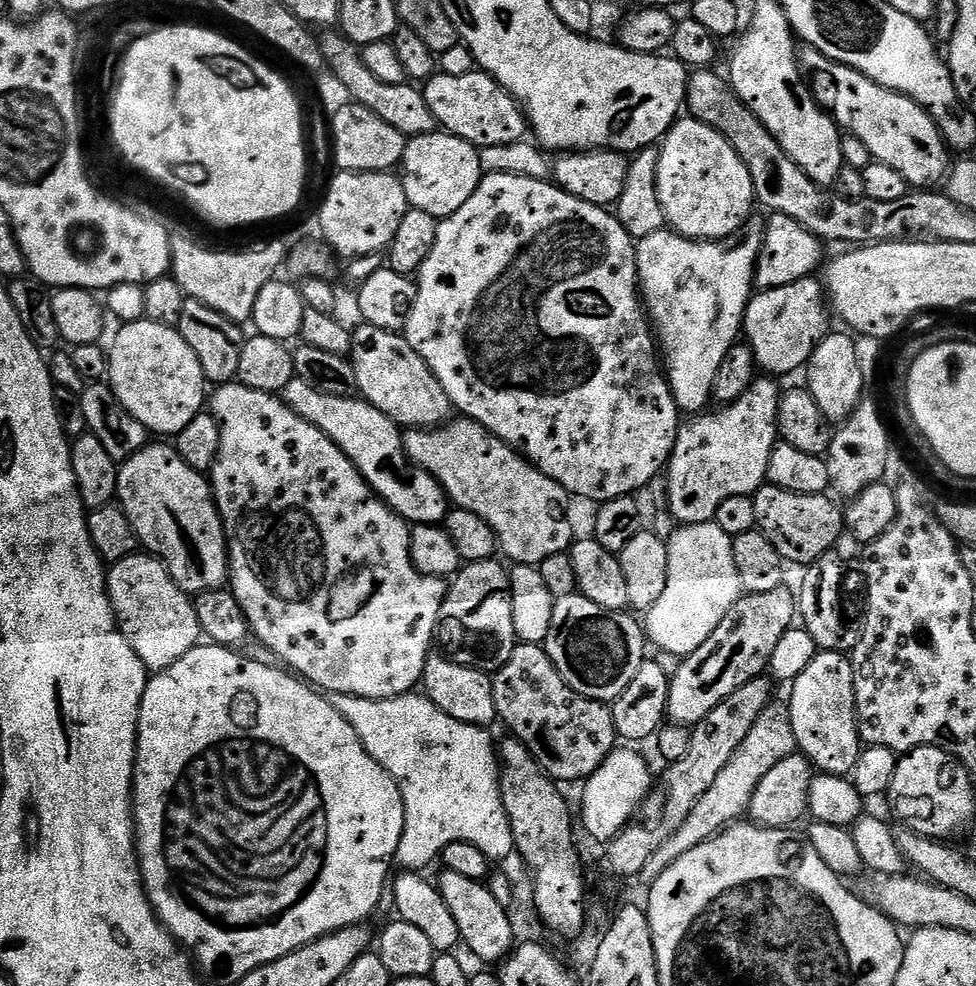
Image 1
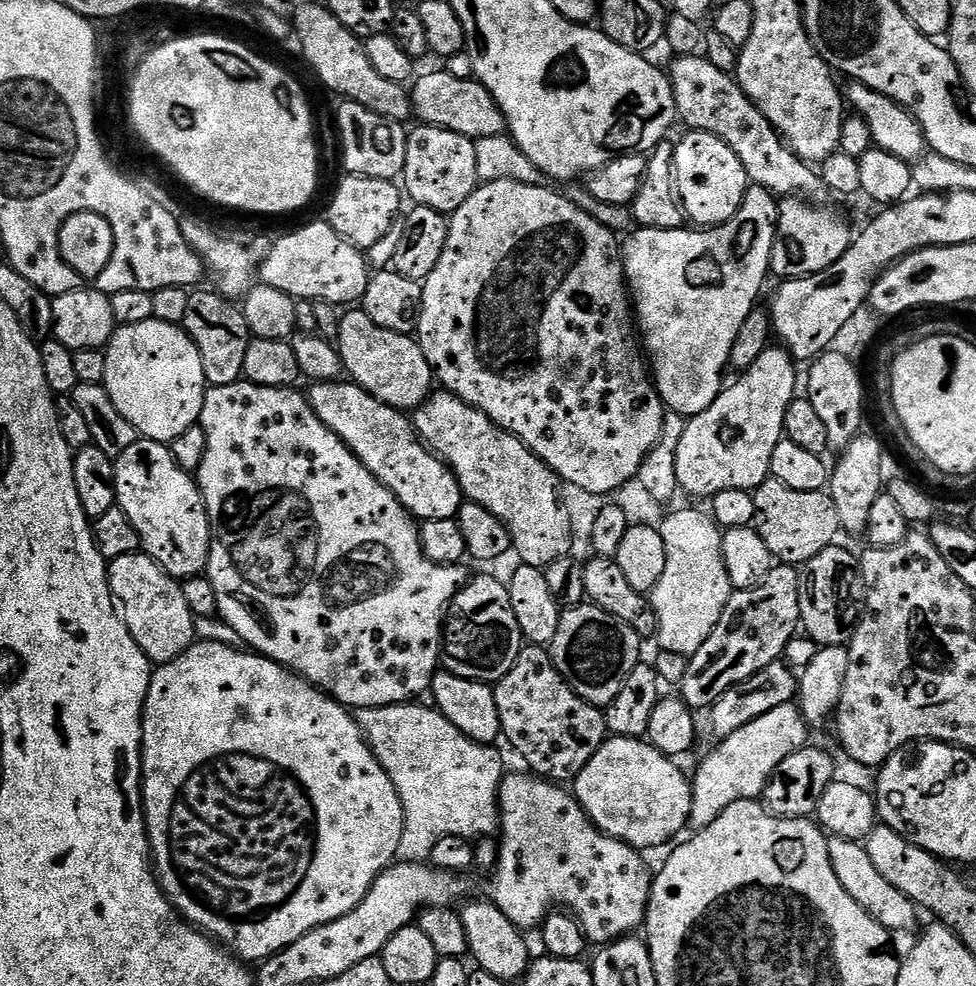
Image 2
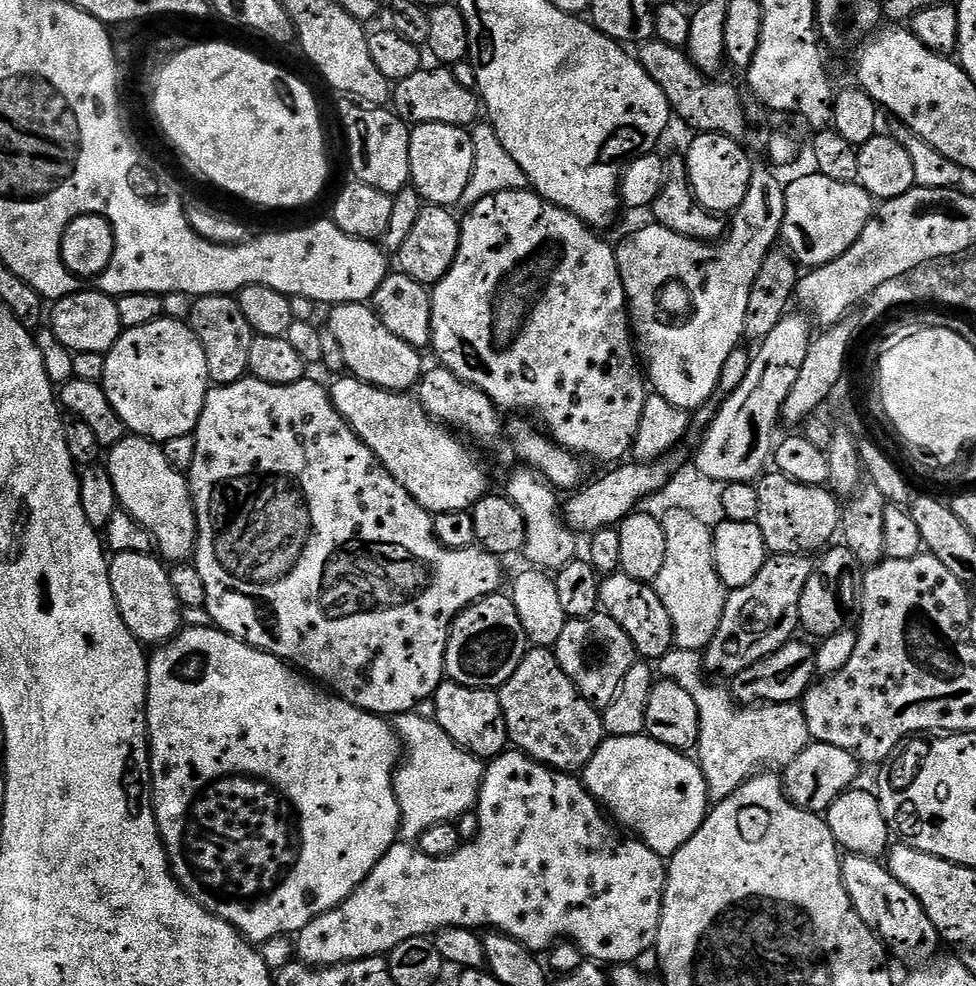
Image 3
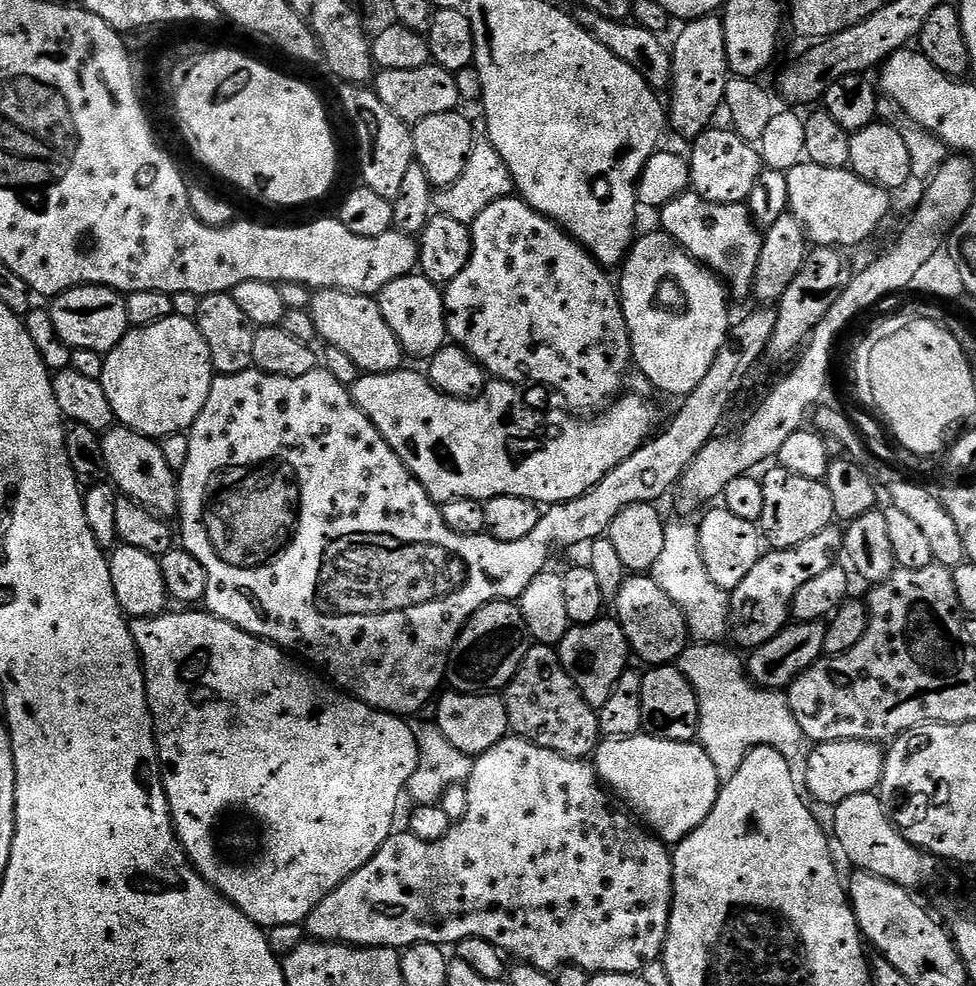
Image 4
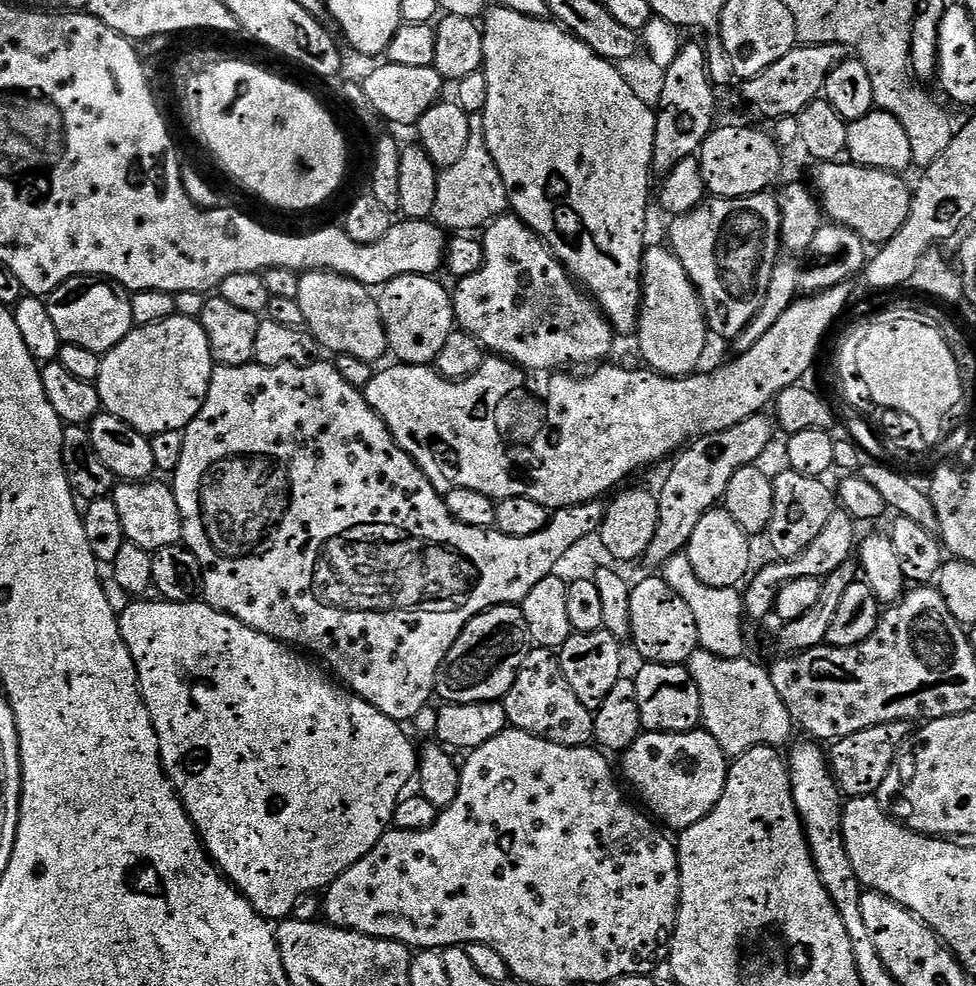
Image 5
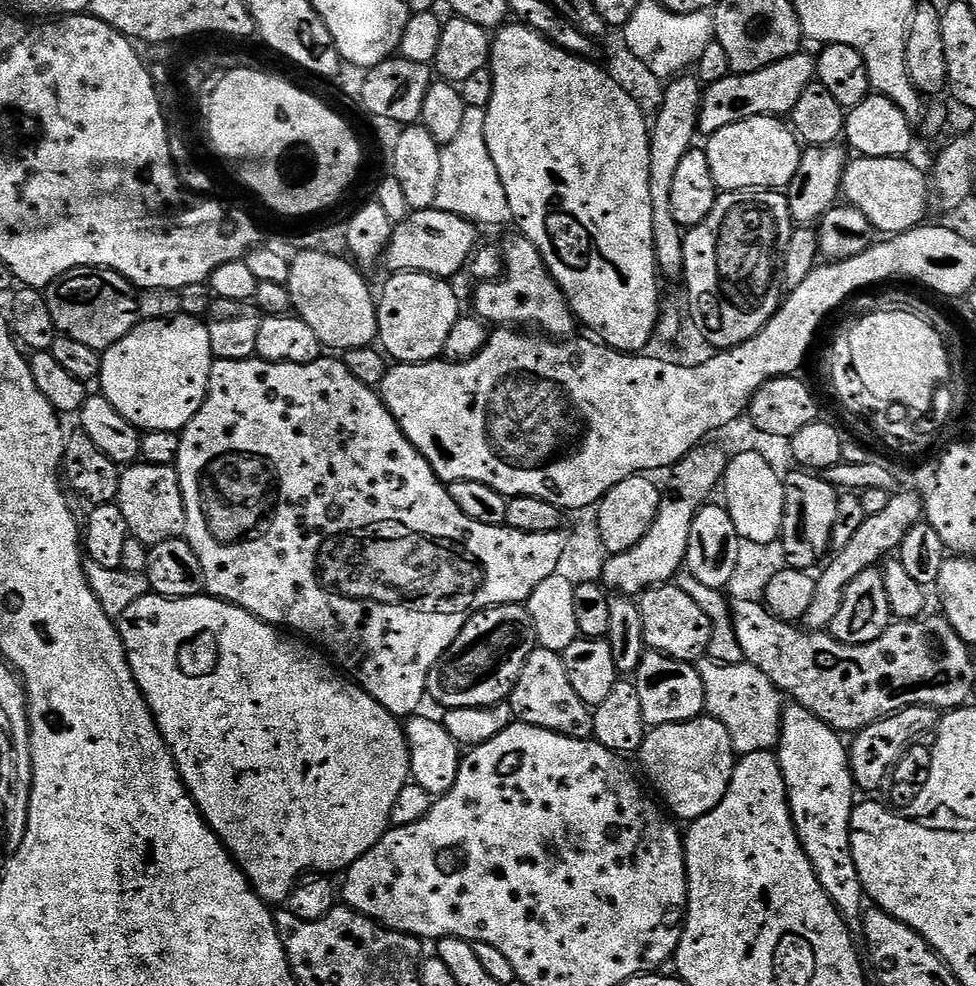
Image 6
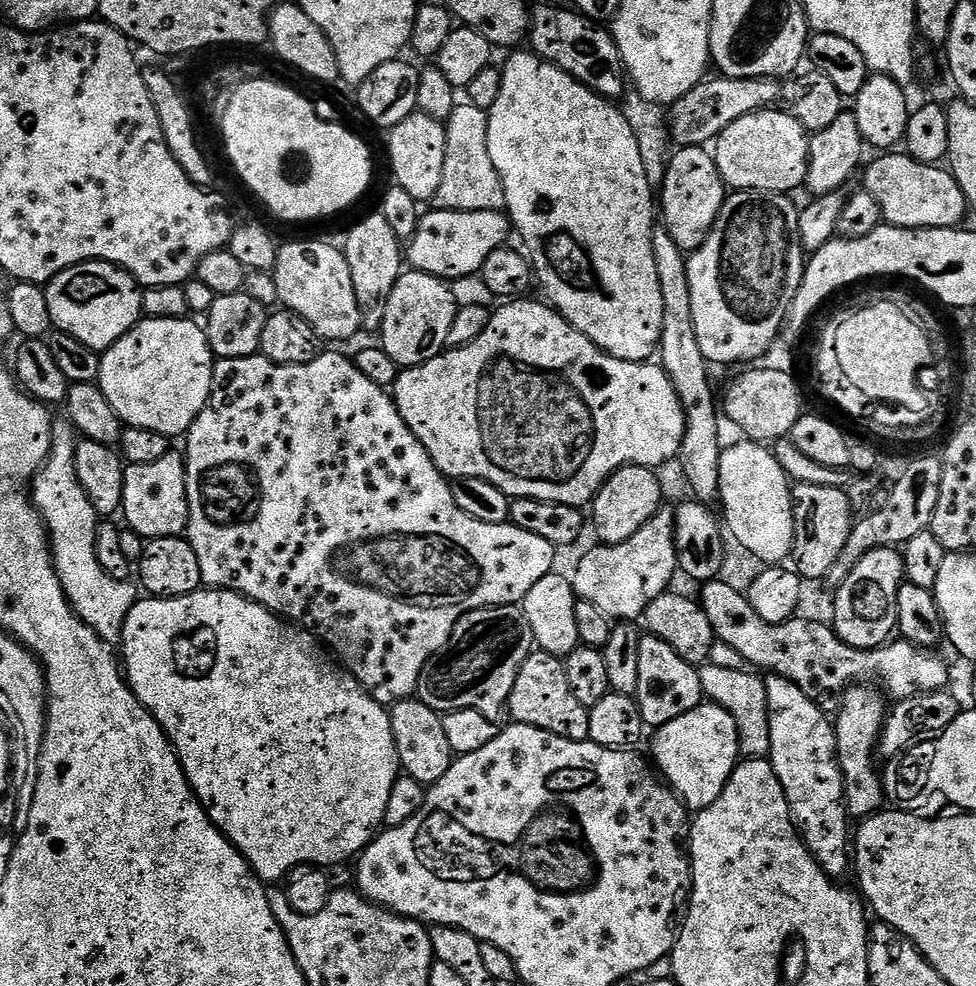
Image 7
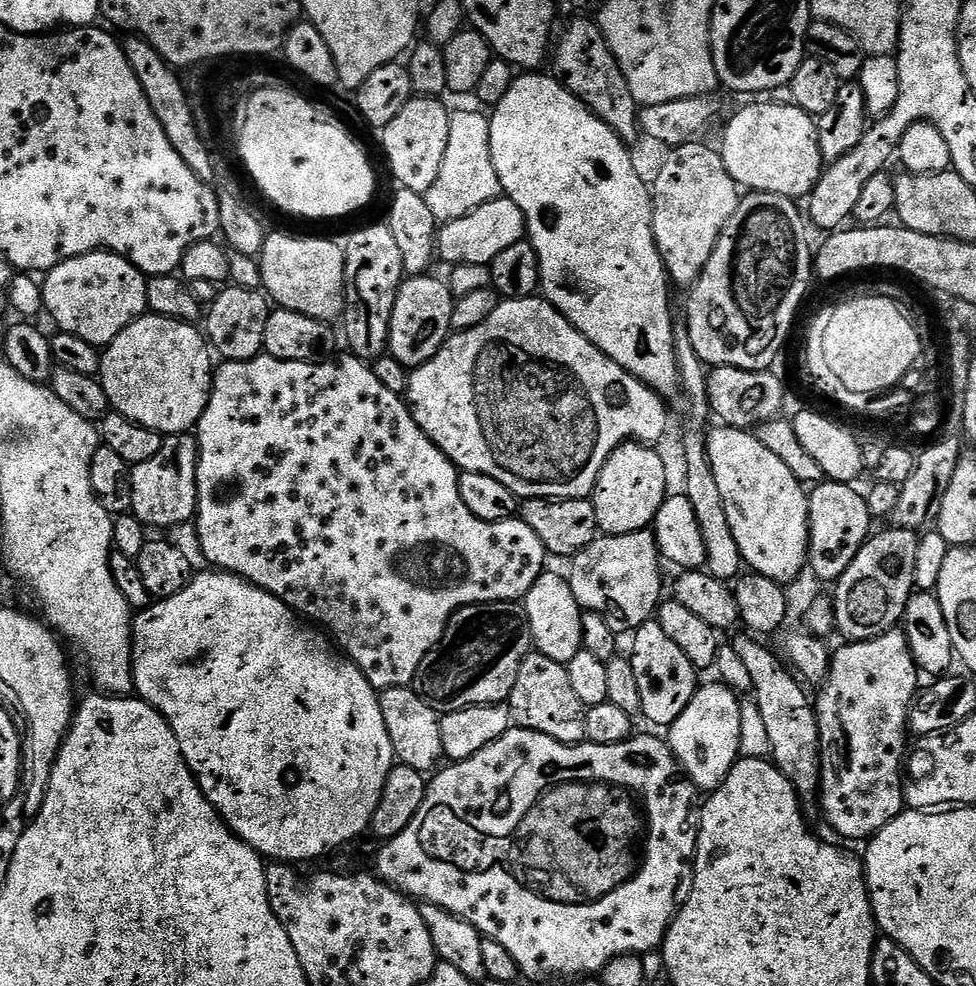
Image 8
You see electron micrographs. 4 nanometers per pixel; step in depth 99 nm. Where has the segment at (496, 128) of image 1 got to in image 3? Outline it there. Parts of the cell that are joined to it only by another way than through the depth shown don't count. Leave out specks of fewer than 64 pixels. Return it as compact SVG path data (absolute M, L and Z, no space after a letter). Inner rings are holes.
M436 66L433 72L421 70L410 78L395 81L391 103L401 120L409 125L449 124L459 128L475 125L482 116L482 101L473 89L461 86L447 67Z

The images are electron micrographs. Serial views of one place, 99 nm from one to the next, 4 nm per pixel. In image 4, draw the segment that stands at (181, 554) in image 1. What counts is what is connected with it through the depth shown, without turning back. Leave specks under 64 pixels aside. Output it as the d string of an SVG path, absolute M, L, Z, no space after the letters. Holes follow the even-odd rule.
M113 426L103 433L102 454L108 467L107 479L123 495L150 509L155 516L172 518L177 515L180 503L178 476L166 466L166 458L162 458L160 445L153 437L143 436L133 428Z

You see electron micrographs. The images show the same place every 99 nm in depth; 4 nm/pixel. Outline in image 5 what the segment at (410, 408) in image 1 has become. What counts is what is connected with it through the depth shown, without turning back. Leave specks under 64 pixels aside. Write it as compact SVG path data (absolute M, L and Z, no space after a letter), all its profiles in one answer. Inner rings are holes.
M313 270L300 276L296 300L302 306L307 331L311 332L321 349L329 348L332 354L354 354L354 358L362 358L369 362L377 362L376 360L386 356L388 339L382 326L380 306L377 297L365 285L351 280L348 276L339 276L337 272Z

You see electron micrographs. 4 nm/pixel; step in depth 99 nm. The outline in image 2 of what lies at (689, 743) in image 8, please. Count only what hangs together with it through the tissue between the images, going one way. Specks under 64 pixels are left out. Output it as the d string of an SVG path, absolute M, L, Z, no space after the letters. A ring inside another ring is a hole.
M612 736L576 775L574 795L598 831L637 850L660 848L667 840L675 841L692 818L692 782L676 764L647 739Z

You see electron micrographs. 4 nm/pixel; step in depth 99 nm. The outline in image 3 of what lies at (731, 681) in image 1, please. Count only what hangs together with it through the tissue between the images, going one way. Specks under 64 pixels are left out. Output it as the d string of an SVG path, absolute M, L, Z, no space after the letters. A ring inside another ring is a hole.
M769 555L762 570L758 570L758 578L754 578L754 582L728 592L722 622L718 622L714 638L702 653L704 672L709 677L736 676L742 670L754 666L754 662L774 654L774 650L778 650L797 635L800 628L802 590L813 569L808 560L807 555Z

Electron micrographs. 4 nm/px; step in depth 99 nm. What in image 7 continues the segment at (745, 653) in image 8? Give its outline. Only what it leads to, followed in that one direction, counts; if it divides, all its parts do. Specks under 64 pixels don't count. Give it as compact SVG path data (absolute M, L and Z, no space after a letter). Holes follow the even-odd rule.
M775 674L764 680L766 686L766 702L770 718L770 750L767 759L772 762L774 774L778 774L778 782L782 782L782 790L786 794L788 809L796 831L800 833L804 845L810 854L820 863L820 869L833 878L849 875L850 872L850 817L848 806L844 803L844 776L840 772L840 760L836 756L836 729L833 721L828 720L825 709L811 700L790 678L782 678Z

